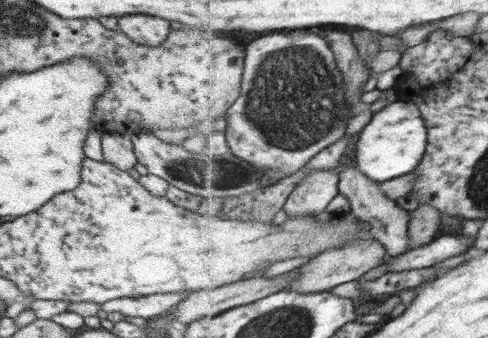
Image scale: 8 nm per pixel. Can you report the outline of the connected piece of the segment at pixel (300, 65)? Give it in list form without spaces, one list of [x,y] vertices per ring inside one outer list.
[[[270,34],[248,46],[243,94],[222,126],[227,131],[231,154],[262,167],[267,174],[265,186],[270,186],[307,168],[316,154],[342,140],[348,132],[350,112],[346,77],[329,40],[316,34]]]

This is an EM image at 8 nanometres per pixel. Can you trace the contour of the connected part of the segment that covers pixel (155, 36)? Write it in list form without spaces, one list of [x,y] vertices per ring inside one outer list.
[[[142,13],[118,17],[117,23],[118,30],[126,34],[130,40],[151,47],[162,44],[172,29],[170,22],[163,18]]]

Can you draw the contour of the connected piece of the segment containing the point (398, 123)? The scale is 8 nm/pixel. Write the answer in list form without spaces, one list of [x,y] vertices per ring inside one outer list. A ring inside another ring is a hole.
[[[396,100],[384,108],[362,132],[358,150],[359,169],[376,182],[386,182],[414,172],[428,150],[428,126],[420,124],[420,108],[414,102]]]

